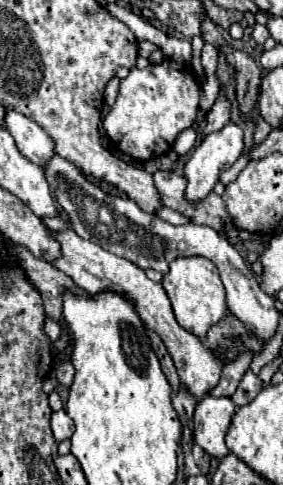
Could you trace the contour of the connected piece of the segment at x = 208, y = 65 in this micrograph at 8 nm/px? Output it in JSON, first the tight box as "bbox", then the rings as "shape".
{"bbox":[202,43,218,75],"shape":[[[204,43],[204,49],[202,49],[202,69],[204,69],[204,73],[214,75],[216,63],[218,63],[218,49],[210,43]]]}

